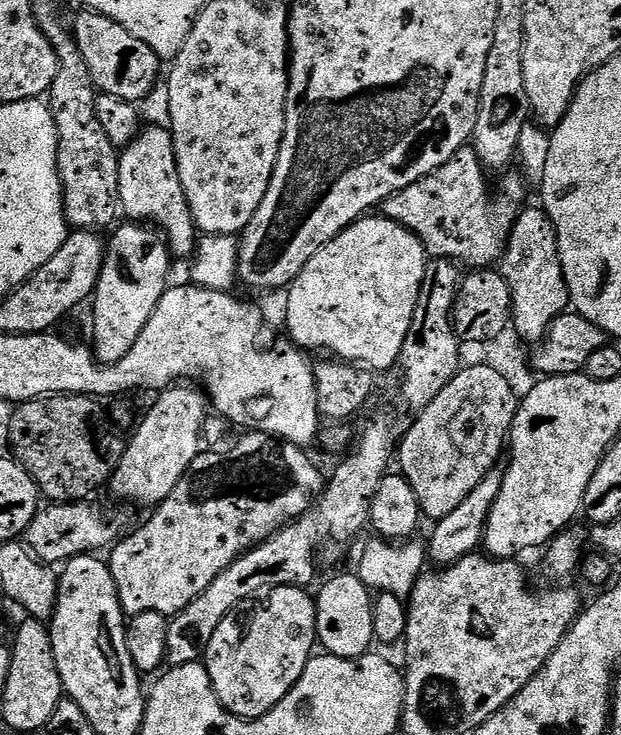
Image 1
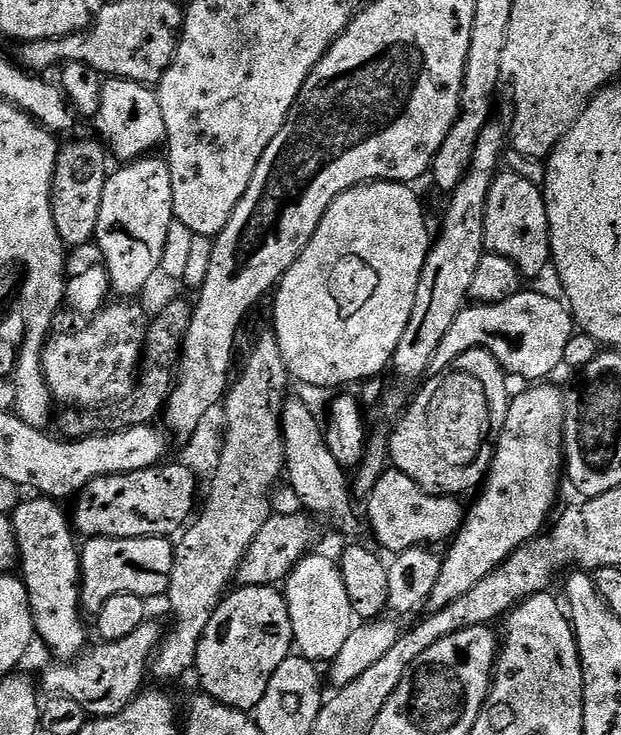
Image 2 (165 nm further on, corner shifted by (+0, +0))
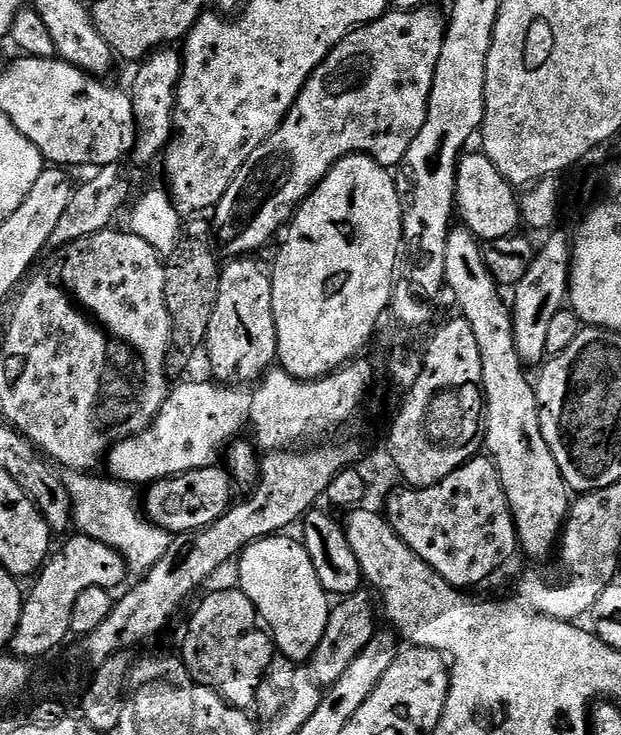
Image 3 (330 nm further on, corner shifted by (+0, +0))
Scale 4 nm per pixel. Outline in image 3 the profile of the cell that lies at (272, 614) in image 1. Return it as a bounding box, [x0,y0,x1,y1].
[182,586,274,710]

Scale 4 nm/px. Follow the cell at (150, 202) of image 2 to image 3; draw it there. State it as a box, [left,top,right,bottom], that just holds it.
[130,48,183,162]

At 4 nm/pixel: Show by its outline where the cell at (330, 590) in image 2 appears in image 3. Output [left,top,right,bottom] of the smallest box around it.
[238,534,330,662]

